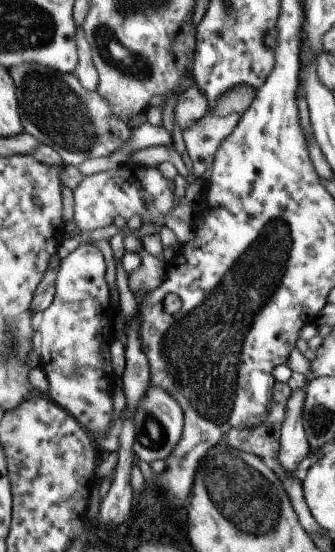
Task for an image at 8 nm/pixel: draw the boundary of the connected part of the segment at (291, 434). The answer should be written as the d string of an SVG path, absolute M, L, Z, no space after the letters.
M307 387L293 391L288 407L286 407L286 419L282 425L282 445L279 461L288 471L288 475L294 475L298 471L300 463L309 457L311 446L308 442L303 425L304 405L306 402Z

